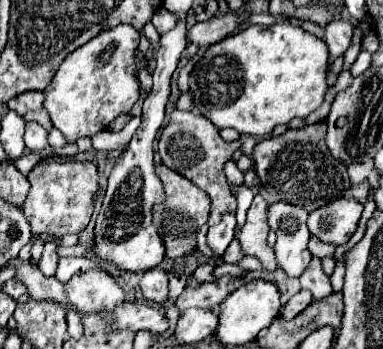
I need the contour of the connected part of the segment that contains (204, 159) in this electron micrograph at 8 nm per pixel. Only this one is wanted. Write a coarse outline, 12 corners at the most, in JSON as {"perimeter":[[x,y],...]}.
{"perimeter":[[174,109],[162,163],[204,189],[208,225],[236,211],[224,163],[240,149],[196,111]]}

